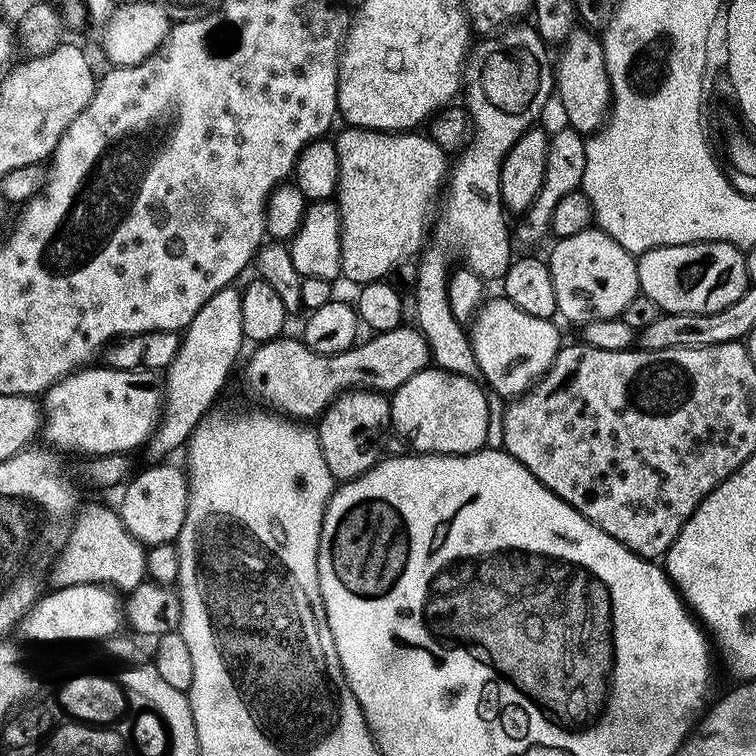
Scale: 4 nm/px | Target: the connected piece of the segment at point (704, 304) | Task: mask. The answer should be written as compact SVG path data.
M717 240L646 250L636 261L640 292L657 304L661 313L718 314L718 310L734 306L748 289L750 277L744 256L741 249Z

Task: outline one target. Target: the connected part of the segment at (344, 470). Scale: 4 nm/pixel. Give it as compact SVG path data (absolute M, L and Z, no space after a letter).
M358 388L338 395L315 425L322 458L326 458L326 466L330 466L333 481L353 480L374 467L382 456L380 439L384 431L389 431L391 423L391 401L380 392Z

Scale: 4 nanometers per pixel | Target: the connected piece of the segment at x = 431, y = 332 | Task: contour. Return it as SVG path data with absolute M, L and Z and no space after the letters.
M517 23L494 36L481 39L479 42L481 44L473 43L471 45L468 59L464 65L462 81L462 104L468 110L473 133L468 143L455 157L446 177L446 195L439 205L438 215L435 217L434 227L430 232L430 239L422 249L424 261L416 264L414 289L414 295L416 295L414 324L429 344L429 354L433 363L441 370L471 379L480 376L480 367L477 365L477 359L474 358L469 333L465 329L464 332L460 329L463 328L461 321L454 318L448 301L450 269L459 262L481 280L491 282L491 280L499 281L503 278L506 270L511 266L514 259L514 251L512 252L514 236L510 231L510 224L508 228L507 218L509 219L509 217L506 215L504 203L500 201L500 167L510 146L514 146L514 142L518 142L518 138L522 138L524 131L539 121L536 119L543 114L548 99L551 101L554 96L554 60L552 56L548 57L549 45L544 43L544 39L538 35L531 23Z

